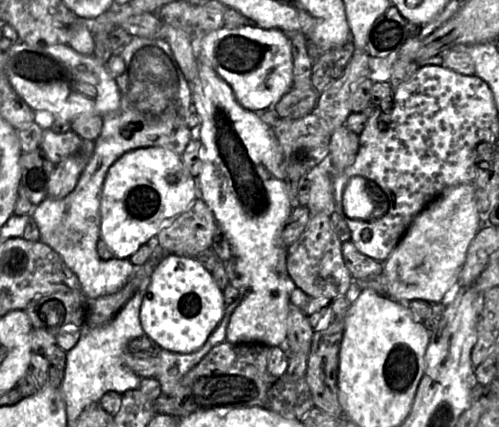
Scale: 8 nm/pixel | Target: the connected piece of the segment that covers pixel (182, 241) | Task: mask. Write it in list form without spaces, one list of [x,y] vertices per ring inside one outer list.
[[[196,199],[186,211],[177,216],[170,224],[158,233],[160,246],[167,254],[195,257],[199,253],[212,248],[217,223],[209,207],[201,199]]]

